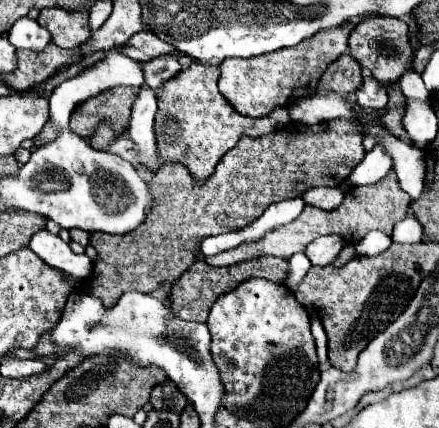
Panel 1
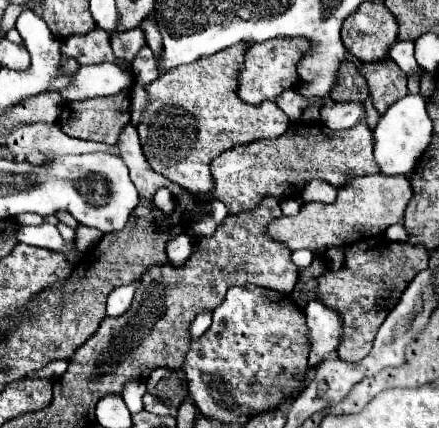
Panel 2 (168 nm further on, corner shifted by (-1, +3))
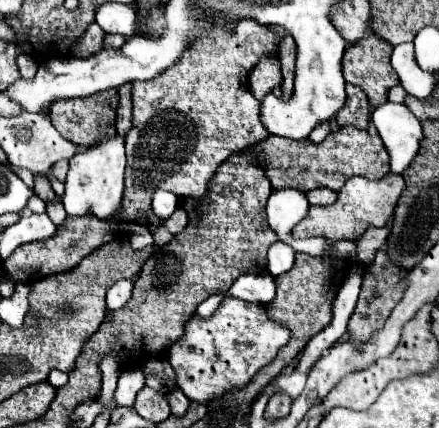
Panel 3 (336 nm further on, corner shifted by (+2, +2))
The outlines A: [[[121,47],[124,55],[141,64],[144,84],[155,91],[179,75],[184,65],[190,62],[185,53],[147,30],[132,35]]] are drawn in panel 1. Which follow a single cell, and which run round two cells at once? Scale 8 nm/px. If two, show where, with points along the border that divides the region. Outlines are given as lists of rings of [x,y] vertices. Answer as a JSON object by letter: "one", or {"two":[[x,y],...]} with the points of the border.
{"A":{"two":[[141,64],[156,56],[170,54],[183,65]]}}

